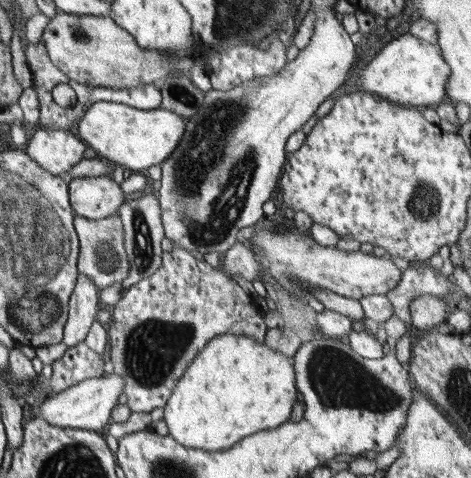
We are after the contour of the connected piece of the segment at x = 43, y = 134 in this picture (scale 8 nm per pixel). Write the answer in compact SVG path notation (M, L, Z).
M40 126L23 149L50 174L61 176L84 159L86 147L74 131L45 130Z

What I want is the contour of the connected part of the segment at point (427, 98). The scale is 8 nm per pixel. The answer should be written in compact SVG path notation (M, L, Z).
M406 33L386 44L365 68L359 69L358 90L404 106L435 108L448 99L446 83L449 74L451 68L444 60L438 43L430 44Z

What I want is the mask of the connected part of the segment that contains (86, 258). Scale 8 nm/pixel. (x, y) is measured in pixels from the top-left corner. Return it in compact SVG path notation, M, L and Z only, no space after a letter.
M118 214L98 220L75 215L73 220L79 238L79 257L77 269L80 275L88 277L100 289L112 286L114 282L123 282L130 274L129 260L122 238L123 224Z

